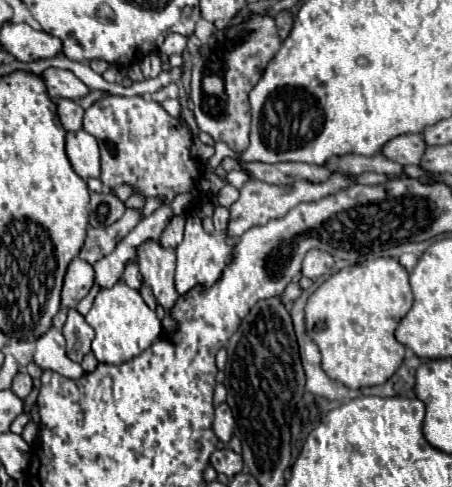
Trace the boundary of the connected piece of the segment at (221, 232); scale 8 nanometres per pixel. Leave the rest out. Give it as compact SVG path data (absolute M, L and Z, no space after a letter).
M216 206L214 210L214 234L206 234L200 218L196 216L194 210L190 210L186 214L186 228L184 228L184 240L182 244L176 246L176 290L188 292L194 284L214 284L214 280L218 280L218 276L222 274L222 268L226 266L226 260L230 260L230 252L232 252L232 244L228 242L226 236L226 226L228 226L228 208L224 206Z

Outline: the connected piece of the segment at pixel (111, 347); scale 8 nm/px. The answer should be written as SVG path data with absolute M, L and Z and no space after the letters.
M116 282L112 288L102 288L98 292L98 296L94 298L94 306L92 310L86 314L86 322L94 328L96 336L92 340L92 352L96 356L98 362L106 362L106 364L122 364L126 360L132 360L134 356L142 354L154 340L158 340L158 336L162 334L162 322L158 320L156 312L150 310L146 306L146 302L142 300L140 292L130 288L126 282Z

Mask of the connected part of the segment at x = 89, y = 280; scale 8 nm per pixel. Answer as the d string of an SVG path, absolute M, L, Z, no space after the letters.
M74 258L68 266L64 288L62 288L62 306L64 308L76 308L76 304L90 292L94 286L94 268L92 264Z

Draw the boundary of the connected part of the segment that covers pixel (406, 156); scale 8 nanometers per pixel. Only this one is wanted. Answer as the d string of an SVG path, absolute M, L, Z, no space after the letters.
M402 134L402 136L388 140L382 146L382 154L388 160L398 162L402 166L418 164L424 150L426 150L426 142L422 140L422 134Z

